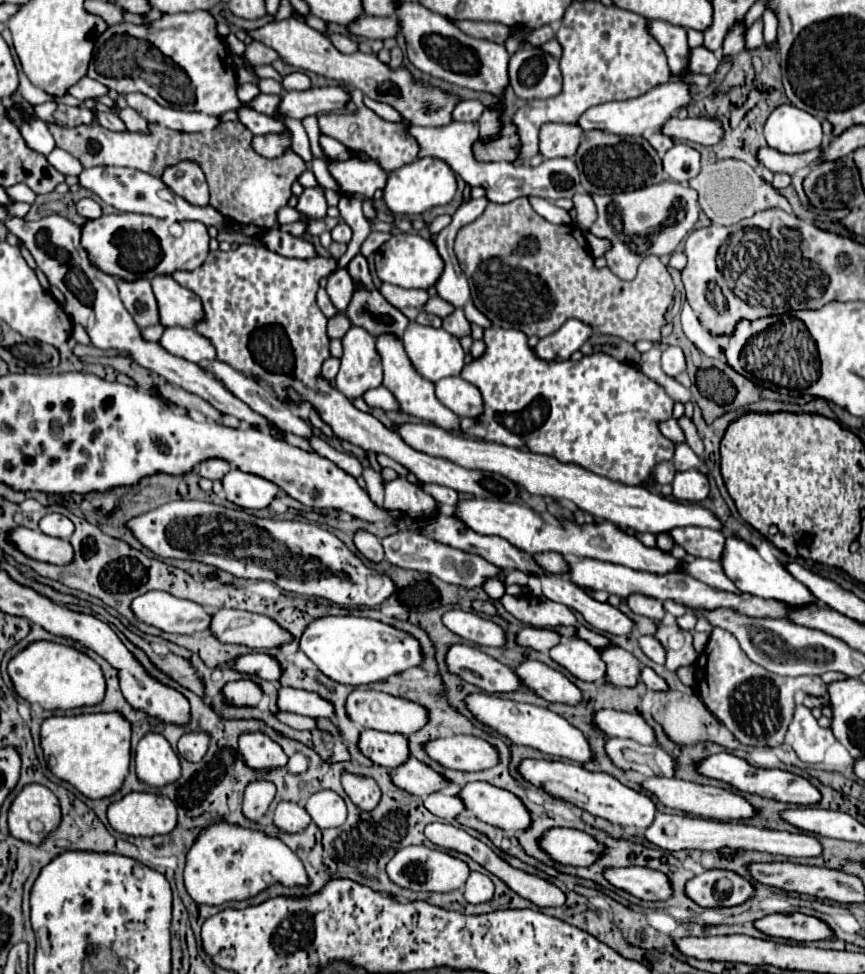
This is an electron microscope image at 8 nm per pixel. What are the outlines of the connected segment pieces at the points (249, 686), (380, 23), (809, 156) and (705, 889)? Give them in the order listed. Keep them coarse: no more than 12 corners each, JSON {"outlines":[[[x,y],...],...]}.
{"outlines":[[[241,679],[223,687],[223,697],[233,707],[257,707],[261,689]],[[361,15],[347,25],[351,35],[365,39],[395,37],[395,17]],[[823,147],[799,155],[759,149],[759,163],[793,175],[819,161]],[[703,871],[685,883],[699,907],[735,907],[753,885],[733,871]]]}

